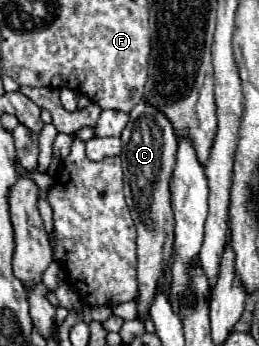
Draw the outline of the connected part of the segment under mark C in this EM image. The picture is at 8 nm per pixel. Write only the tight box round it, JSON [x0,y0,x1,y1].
[121,102,177,322]

